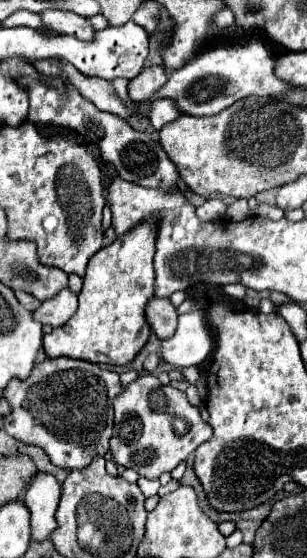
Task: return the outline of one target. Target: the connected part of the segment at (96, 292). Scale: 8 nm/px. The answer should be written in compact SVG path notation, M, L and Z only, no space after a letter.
M144 221L126 235L116 237L108 247L102 247L88 263L84 287L78 295L76 313L62 327L44 335L44 351L48 357L70 357L88 363L128 365L150 337L150 325L144 309L154 295L154 243L156 225Z

